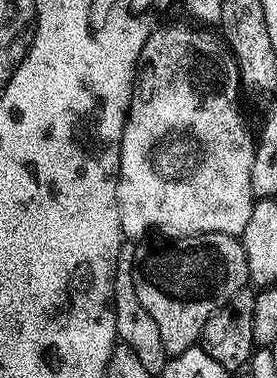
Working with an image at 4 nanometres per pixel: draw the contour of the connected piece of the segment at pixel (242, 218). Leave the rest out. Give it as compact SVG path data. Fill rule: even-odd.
M183 25L157 28L146 40L146 44L140 53L140 65L136 67L136 81L132 88L132 99L128 105L128 119L122 132L120 141L120 173L116 179L116 199L118 200L118 216L120 217L120 233L125 239L140 238L147 230L161 230L161 235L173 238L189 238L191 234L219 234L243 235L246 224L250 224L250 212L252 211L253 196L250 192L250 164L254 164L253 135L248 135L244 127L245 115L234 114L231 106L223 99L201 102L200 98L192 93L188 85L188 37L183 31Z

